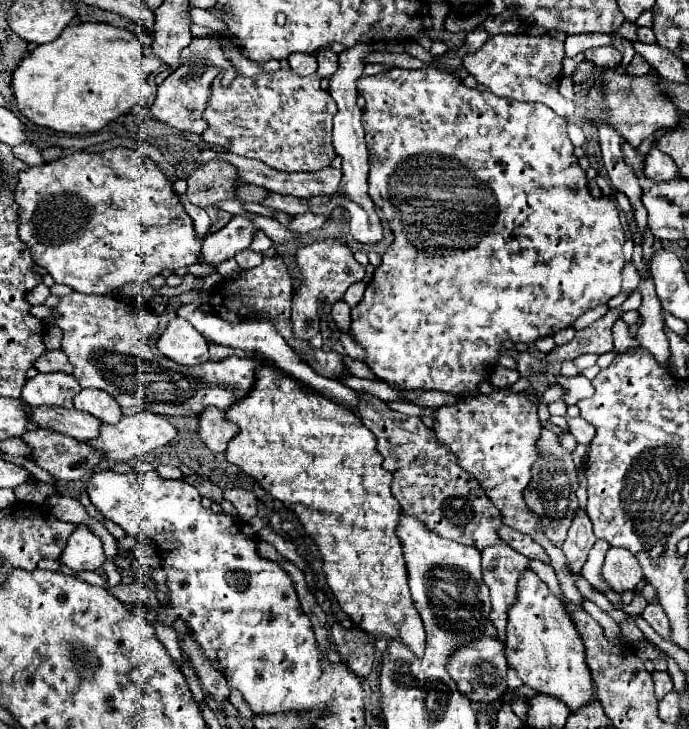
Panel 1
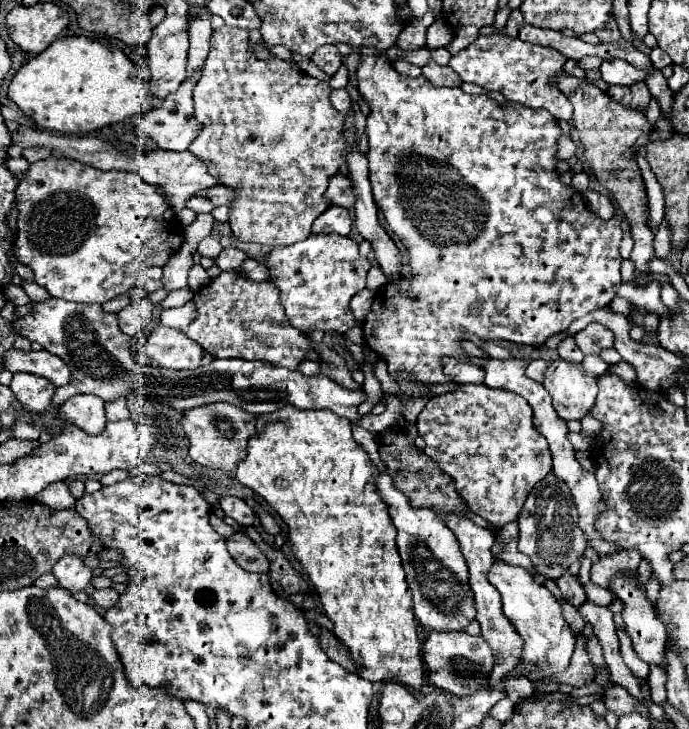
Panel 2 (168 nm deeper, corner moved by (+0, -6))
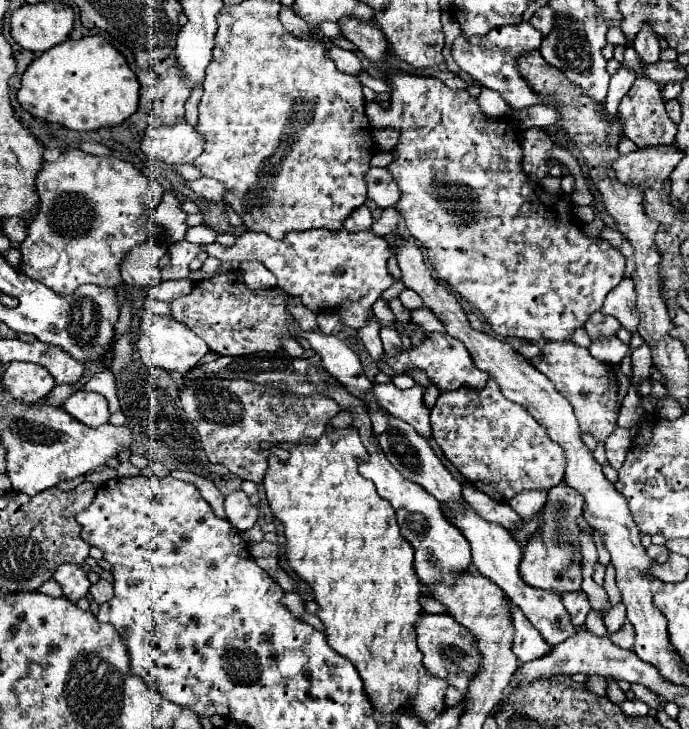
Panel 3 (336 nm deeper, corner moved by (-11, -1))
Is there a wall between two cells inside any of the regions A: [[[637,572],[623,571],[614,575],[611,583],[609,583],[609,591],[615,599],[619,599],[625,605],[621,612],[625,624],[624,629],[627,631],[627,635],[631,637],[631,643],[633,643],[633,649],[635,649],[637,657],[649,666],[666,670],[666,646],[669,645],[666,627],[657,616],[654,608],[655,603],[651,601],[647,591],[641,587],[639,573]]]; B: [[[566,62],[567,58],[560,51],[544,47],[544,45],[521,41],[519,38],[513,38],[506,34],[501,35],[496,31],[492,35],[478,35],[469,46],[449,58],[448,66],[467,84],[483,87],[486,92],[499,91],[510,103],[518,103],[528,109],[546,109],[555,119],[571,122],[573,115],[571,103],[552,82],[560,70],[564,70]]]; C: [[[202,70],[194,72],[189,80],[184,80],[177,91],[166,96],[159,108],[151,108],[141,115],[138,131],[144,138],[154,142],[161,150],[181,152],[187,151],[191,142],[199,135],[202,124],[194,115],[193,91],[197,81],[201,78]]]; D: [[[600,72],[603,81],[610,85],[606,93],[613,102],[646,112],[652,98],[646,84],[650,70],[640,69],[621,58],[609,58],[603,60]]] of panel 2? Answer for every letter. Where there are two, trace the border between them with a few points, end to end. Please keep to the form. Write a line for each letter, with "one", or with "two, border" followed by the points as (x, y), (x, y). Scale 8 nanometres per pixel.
A: one
B: one
C: one
D: two, border (645, 82), (642, 81), (631, 85), (614, 84), (610, 86)

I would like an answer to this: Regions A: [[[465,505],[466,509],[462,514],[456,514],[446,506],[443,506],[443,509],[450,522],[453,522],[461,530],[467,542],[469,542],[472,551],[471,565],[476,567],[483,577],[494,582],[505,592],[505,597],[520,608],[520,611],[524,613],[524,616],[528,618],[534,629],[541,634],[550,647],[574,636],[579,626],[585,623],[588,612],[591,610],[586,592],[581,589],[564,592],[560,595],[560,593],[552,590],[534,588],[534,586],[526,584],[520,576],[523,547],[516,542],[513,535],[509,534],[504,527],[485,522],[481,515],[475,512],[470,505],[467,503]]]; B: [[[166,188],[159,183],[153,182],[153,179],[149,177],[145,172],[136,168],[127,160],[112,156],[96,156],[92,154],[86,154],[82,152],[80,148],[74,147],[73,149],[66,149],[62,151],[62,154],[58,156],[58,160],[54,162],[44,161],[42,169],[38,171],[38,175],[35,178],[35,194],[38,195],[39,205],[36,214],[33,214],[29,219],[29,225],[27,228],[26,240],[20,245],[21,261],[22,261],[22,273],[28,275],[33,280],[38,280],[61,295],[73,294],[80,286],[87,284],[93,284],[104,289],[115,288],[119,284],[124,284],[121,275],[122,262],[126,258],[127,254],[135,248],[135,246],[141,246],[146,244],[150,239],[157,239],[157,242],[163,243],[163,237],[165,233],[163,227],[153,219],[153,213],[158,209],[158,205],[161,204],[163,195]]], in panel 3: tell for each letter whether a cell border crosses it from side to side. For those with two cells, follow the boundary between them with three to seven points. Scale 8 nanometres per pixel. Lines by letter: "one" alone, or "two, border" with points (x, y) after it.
A: two, border (561, 595), (561, 601), (569, 613), (571, 622), (577, 628)
B: one

